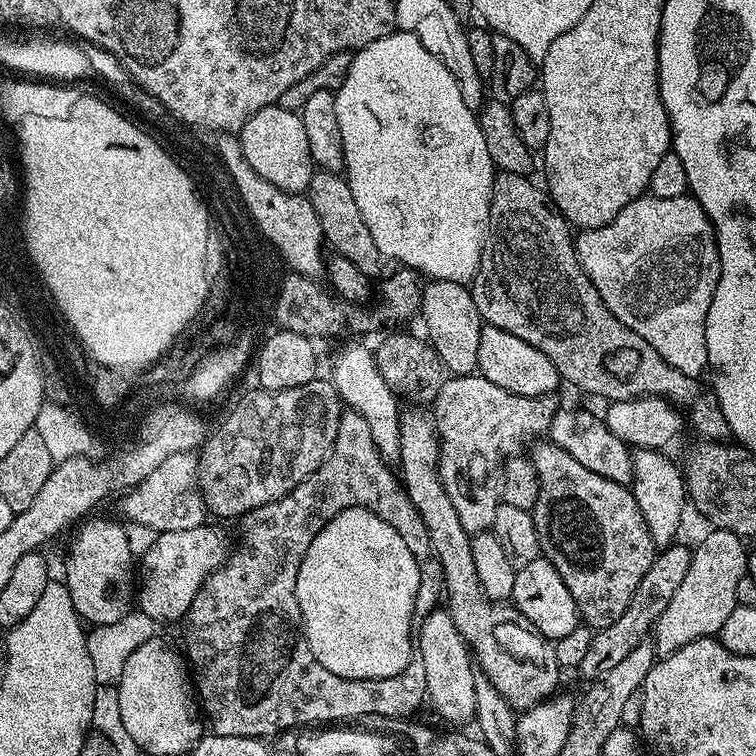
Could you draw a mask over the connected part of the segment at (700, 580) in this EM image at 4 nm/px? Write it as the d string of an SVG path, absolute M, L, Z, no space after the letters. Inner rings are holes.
M712 528L700 540L700 545L695 545L690 570L686 570L686 578L682 586L678 586L678 594L670 598L666 610L656 620L654 625L654 647L657 657L674 654L674 650L682 650L686 642L694 642L703 636L715 637L722 630L726 618L730 618L732 611L738 606L736 595L738 594L738 582L748 571L749 549L744 549L745 541L738 534L734 534L725 528Z

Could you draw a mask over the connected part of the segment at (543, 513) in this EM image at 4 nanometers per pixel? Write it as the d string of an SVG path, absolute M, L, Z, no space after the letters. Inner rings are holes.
M544 442L533 443L536 445L530 451L540 483L537 502L531 511L534 528L538 530L540 555L551 562L558 574L562 574L562 582L566 582L566 590L570 590L570 596L574 598L581 621L587 627L599 630L622 618L622 610L630 606L630 598L634 598L634 590L638 590L638 582L642 582L646 570L650 570L658 549L654 538L650 538L646 518L642 518L642 510L629 485L610 482L610 478L586 470L582 462L570 458L570 454L557 444L540 443Z

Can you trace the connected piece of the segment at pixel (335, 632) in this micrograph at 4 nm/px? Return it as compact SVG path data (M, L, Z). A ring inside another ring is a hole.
M352 507L338 513L323 530L315 536L309 550L303 556L302 566L299 567L298 582L295 583L296 597L298 598L302 631L305 640L314 654L315 660L322 663L326 670L338 674L339 677L348 677L351 680L377 680L380 677L393 677L401 673L414 656L414 620L417 609L418 584L421 581L421 572L418 570L417 560L410 552L409 546L402 536L388 522L378 518L368 508Z

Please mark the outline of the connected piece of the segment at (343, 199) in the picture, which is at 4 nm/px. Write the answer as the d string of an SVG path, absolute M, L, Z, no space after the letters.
M313 171L306 195L310 206L314 206L314 214L318 214L318 222L322 226L327 247L335 255L346 258L346 262L356 266L363 276L383 277L386 272L386 257L382 250L378 250L370 234L370 226L366 226L362 218L362 210L358 210L358 202L354 202L354 194L347 179L338 172Z

